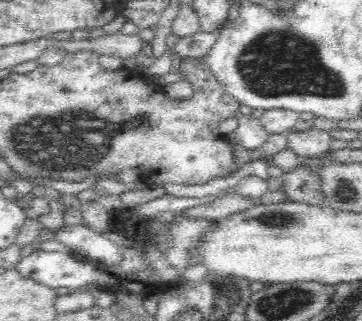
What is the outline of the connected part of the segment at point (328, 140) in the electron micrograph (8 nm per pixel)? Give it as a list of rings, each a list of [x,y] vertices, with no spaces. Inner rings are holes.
[[[315,126],[305,131],[291,131],[286,135],[287,147],[296,152],[300,158],[318,157],[332,150],[333,137],[330,136],[330,131],[317,129]]]

